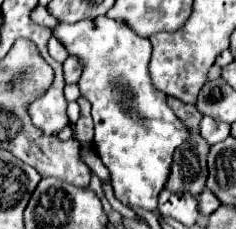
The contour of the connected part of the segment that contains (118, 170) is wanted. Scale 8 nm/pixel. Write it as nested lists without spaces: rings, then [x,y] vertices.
[[[98,16],[94,20],[82,20],[74,24],[58,24],[52,28],[52,36],[62,42],[68,54],[76,56],[82,66],[82,76],[78,80],[80,94],[92,104],[94,118],[94,146],[104,166],[112,174],[112,188],[116,198],[126,206],[140,206],[146,210],[156,210],[158,194],[166,186],[170,176],[170,164],[174,150],[190,138],[190,130],[172,112],[166,102],[166,94],[156,90],[148,72],[150,62],[150,40],[138,36],[128,24],[112,20],[108,16]]]

